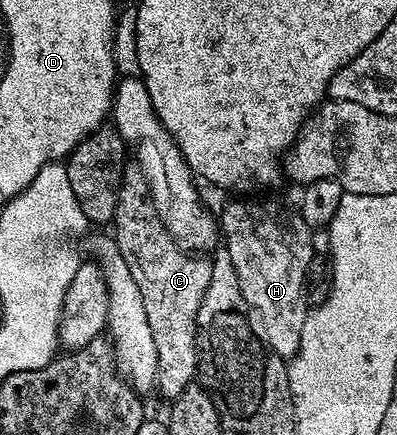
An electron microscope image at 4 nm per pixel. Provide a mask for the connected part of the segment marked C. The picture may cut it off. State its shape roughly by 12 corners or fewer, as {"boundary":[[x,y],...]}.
{"boundary":[[123,168],[115,244],[157,345],[157,391],[197,379],[211,259],[184,249]]}

